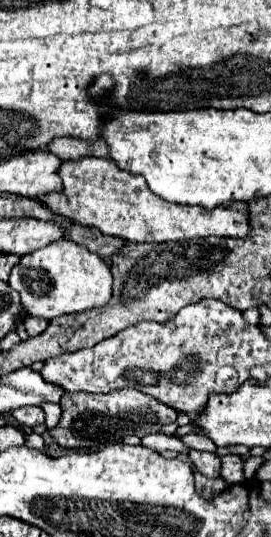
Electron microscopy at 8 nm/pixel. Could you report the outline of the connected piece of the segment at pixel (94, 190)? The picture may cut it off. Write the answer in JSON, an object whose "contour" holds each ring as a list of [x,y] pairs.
{"contour":[[[83,156],[79,160],[63,160],[59,166],[63,190],[41,194],[37,202],[49,206],[53,214],[61,214],[81,226],[97,228],[107,236],[117,236],[129,242],[177,242],[201,236],[241,238],[251,232],[245,202],[233,206],[217,206],[217,210],[201,210],[201,206],[177,206],[149,192],[141,176],[119,170],[107,158]]]}

